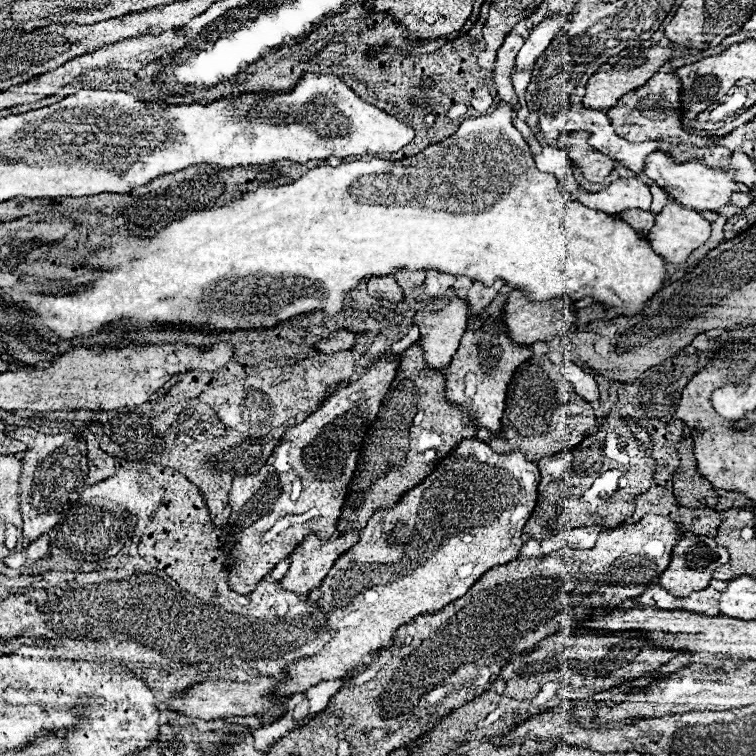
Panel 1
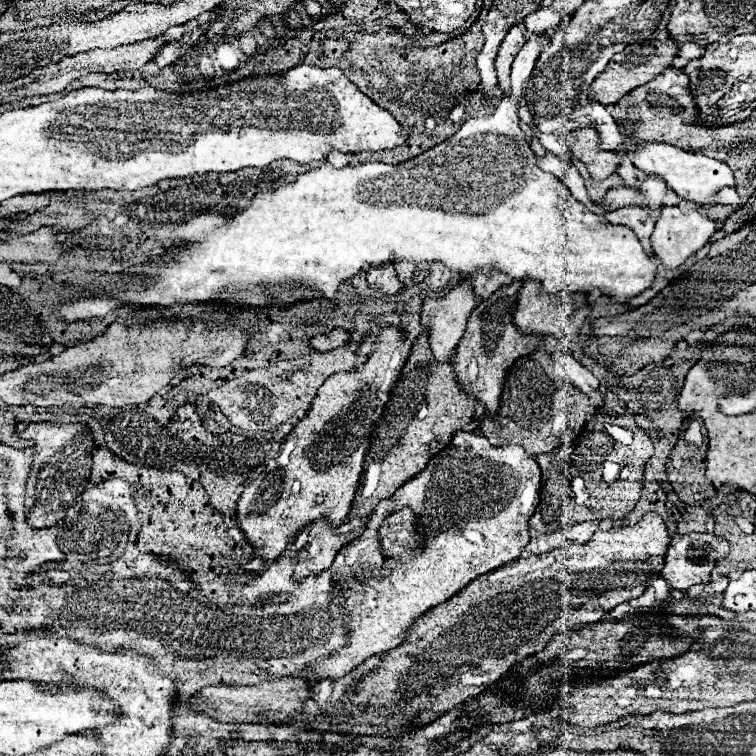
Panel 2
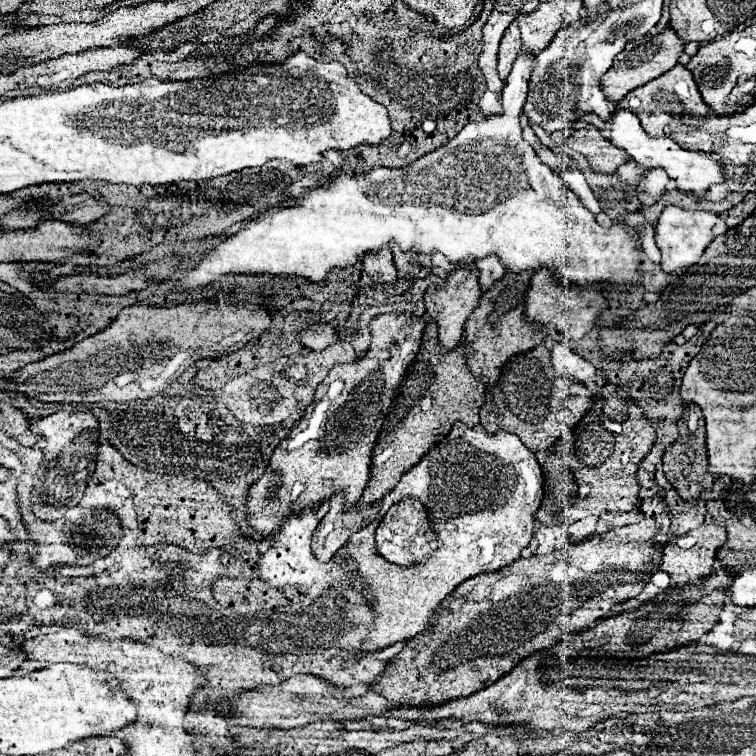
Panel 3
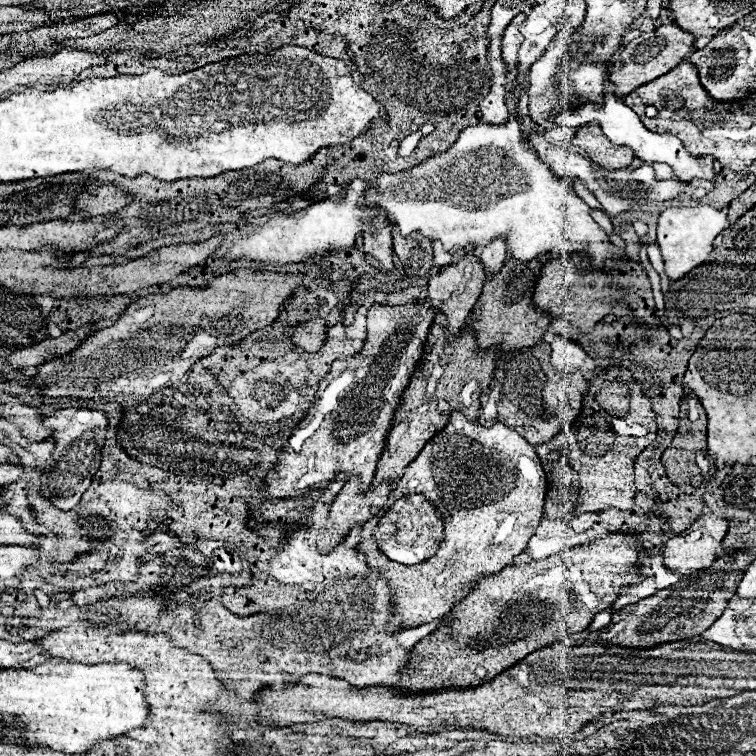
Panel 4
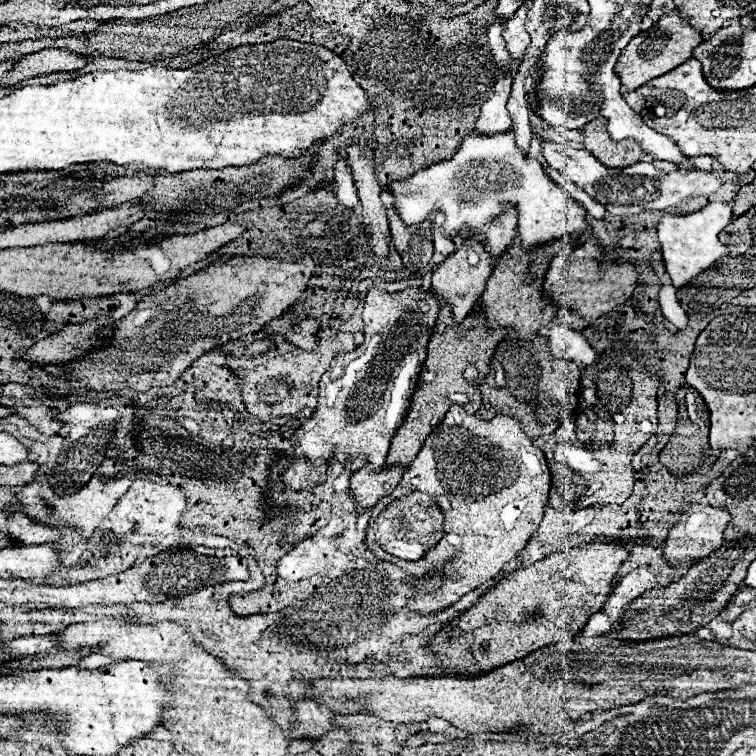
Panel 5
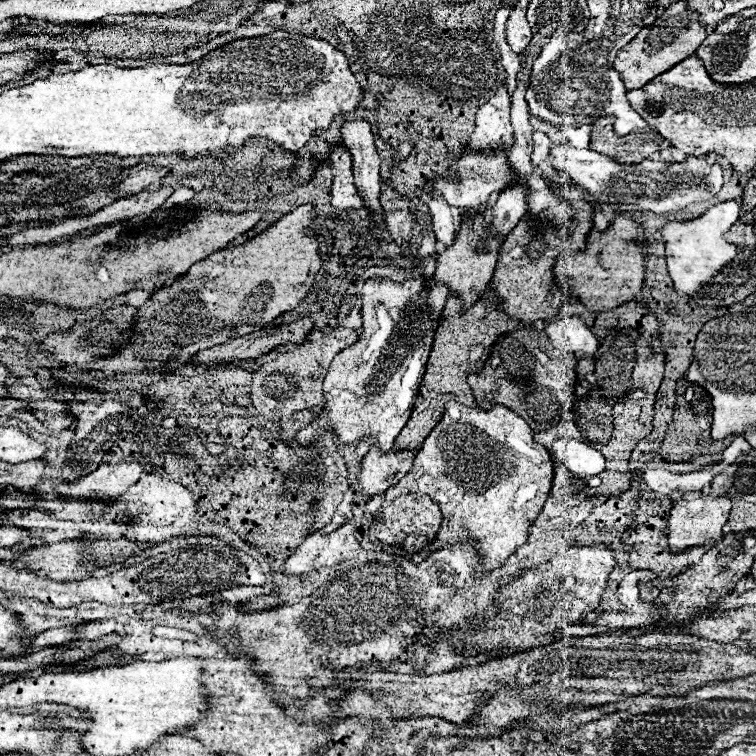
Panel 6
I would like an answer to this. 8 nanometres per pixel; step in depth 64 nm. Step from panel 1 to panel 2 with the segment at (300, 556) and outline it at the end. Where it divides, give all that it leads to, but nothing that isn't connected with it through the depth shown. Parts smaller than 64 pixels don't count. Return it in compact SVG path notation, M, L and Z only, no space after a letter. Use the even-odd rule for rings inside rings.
M328 518L318 520L310 526L310 536L308 536L308 544L302 550L302 566L304 568L296 568L296 578L304 578L312 572L322 572L326 570L332 562L334 556L338 554L338 550L342 546L346 546L346 542L358 538L358 534L362 534L364 526L366 526L366 518L352 518L348 522L342 522L340 526L332 526Z

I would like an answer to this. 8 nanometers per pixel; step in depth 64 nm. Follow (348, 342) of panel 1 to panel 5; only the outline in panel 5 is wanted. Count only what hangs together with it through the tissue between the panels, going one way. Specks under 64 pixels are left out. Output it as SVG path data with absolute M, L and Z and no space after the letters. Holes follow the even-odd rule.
M312 318L302 320L300 324L296 324L290 332L284 334L284 338L292 344L296 344L302 350L312 350L316 344L316 334L318 334L318 322Z

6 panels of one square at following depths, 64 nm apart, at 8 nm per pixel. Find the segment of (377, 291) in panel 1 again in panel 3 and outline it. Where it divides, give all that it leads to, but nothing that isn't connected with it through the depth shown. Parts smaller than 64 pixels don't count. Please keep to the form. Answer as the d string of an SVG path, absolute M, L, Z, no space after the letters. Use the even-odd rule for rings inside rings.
M382 246L380 250L368 252L362 262L364 262L366 272L374 278L374 282L392 284L396 280L396 268L394 268L392 252L388 246Z

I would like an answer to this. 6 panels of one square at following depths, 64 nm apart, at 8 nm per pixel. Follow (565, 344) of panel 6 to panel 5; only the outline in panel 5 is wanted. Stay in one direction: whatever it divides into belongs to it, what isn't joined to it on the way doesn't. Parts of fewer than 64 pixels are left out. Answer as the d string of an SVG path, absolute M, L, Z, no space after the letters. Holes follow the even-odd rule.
M558 324L558 326L550 328L548 342L550 342L552 354L556 358L570 358L580 368L588 366L596 360L596 352L590 346L590 340L568 324Z

